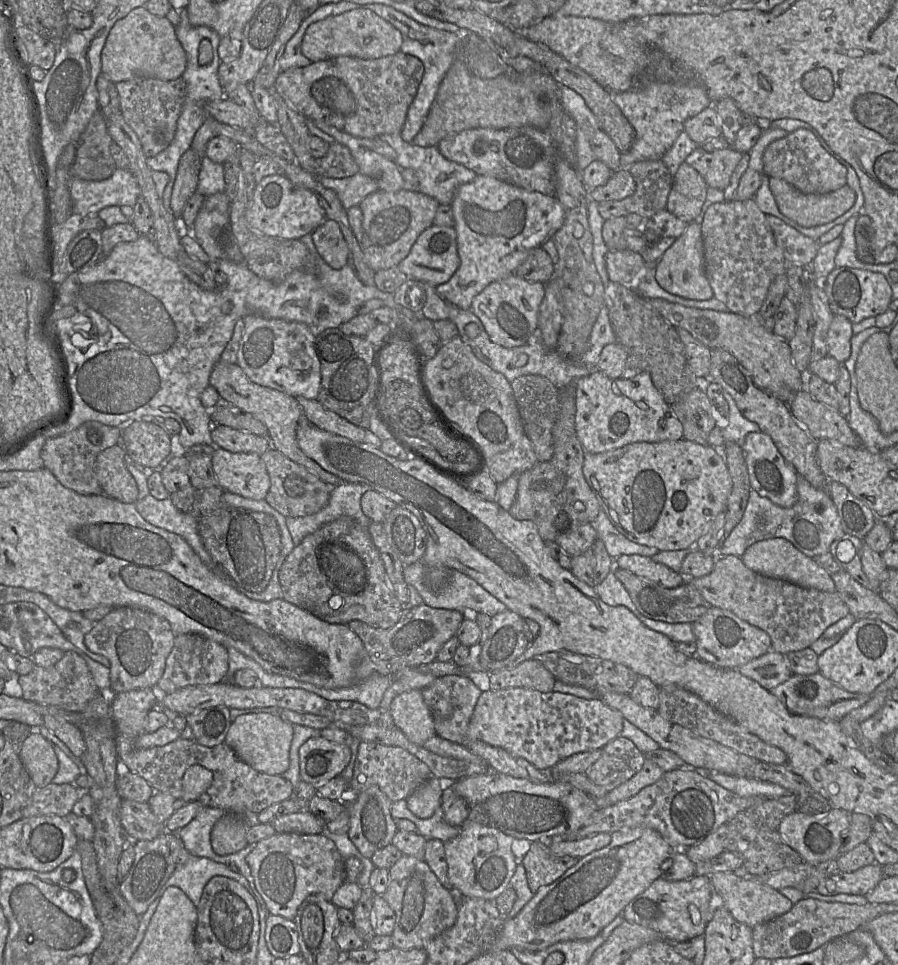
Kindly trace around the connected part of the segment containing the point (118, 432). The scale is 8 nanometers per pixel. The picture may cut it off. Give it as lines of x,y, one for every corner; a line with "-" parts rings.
86,421
78,428
46,440
41,458
43,468
49,470
66,488
81,495
104,495
95,475
95,461
100,452
121,444
122,430
98,421

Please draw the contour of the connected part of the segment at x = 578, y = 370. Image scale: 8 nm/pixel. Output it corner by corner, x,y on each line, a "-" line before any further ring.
607,303
601,308
593,325
589,347
579,359
570,359
562,355
558,349
547,349
543,343
542,333
538,328
535,329
524,345
508,348
492,342
485,330
480,329
480,333
476,338
470,338
467,335
465,327
469,323
483,325
471,310
459,309
455,315
450,314
449,319
457,326
459,336
464,343
471,347
473,354
491,369
503,374
510,383
517,377
533,374
547,378
560,390
574,387
578,378
590,374
596,368
596,363
604,346
618,342
610,320

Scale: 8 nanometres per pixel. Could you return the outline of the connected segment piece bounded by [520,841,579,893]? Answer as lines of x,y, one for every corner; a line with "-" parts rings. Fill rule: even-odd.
533,841
520,862
526,870
530,889
536,893
542,886
549,885
560,878
578,860
578,858
570,856
558,857
551,852
548,842

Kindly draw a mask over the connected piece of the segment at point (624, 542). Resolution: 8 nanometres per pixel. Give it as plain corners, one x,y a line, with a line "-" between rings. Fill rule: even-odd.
601,506
592,524
597,532
597,538
603,541
608,554
614,560
621,555
638,554
651,557
659,552
655,547
641,545
627,539
617,530

